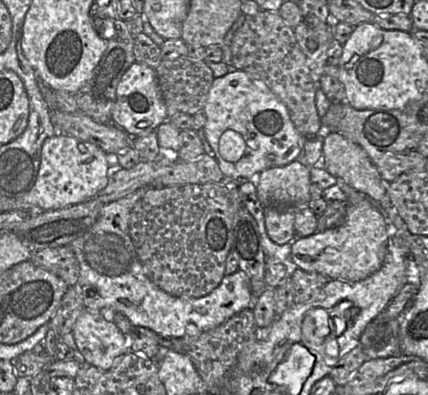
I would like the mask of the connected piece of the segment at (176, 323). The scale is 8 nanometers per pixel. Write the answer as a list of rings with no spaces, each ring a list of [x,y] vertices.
[[[142,187],[127,197],[105,204],[94,226],[69,245],[80,266],[78,285],[93,285],[104,299],[108,312],[121,313],[134,327],[148,328],[165,338],[199,335],[252,307],[249,277],[241,270],[225,275],[211,293],[200,298],[170,295],[151,281],[143,270],[129,233],[131,211],[148,188]]]

